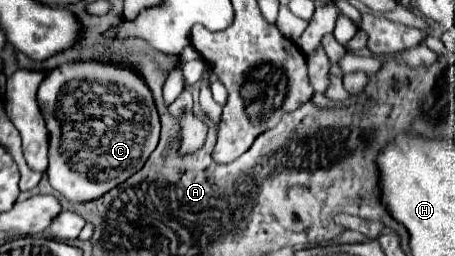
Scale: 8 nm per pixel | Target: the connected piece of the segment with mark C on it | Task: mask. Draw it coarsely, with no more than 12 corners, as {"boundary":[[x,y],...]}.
{"boundary":[[56,67],[37,103],[70,201],[124,183],[158,145],[142,75]]}

